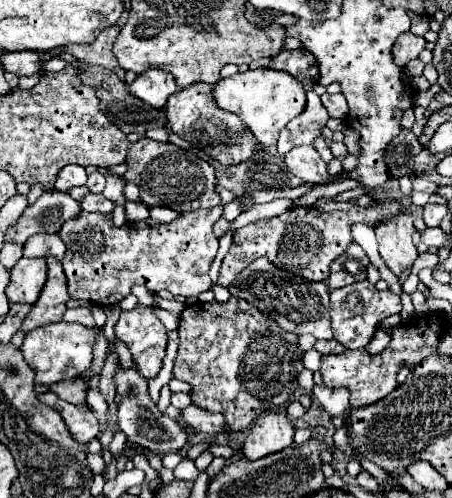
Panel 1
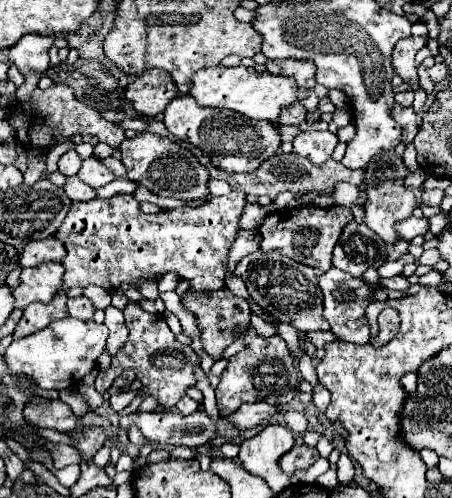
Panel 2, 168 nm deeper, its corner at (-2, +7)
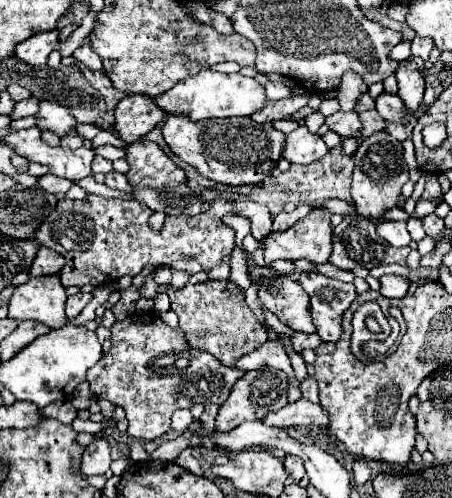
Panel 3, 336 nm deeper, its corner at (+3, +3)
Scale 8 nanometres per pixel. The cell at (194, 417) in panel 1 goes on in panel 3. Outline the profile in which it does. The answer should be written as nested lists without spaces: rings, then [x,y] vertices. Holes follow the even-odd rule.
[[[301,398],[277,412],[269,412],[265,418],[261,418],[261,422],[271,428],[287,430],[289,426],[325,426],[327,416],[319,404],[311,404],[309,400]]]

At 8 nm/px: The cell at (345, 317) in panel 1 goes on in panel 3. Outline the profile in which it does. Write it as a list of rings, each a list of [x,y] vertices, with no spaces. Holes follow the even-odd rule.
[[[301,274],[299,282],[311,296],[311,318],[317,334],[325,342],[335,342],[343,334],[343,312],[357,298],[355,286],[321,274]]]

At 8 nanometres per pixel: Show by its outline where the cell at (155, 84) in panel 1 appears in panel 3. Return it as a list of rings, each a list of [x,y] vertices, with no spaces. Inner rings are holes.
[[[127,94],[115,108],[115,132],[125,144],[131,144],[151,132],[165,116],[153,96]]]

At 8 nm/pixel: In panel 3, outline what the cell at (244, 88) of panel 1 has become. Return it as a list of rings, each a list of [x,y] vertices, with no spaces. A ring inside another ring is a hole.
[[[201,70],[195,76],[189,76],[181,82],[177,82],[169,92],[155,96],[155,102],[167,112],[167,114],[181,114],[197,120],[207,118],[231,118],[231,116],[253,116],[255,112],[263,110],[265,106],[265,88],[255,80],[247,78],[241,72],[235,74],[221,74],[215,70]]]

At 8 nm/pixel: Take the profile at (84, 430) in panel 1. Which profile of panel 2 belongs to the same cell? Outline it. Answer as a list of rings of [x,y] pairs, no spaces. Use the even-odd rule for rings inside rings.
[[[34,398],[24,408],[24,420],[38,428],[54,428],[60,432],[72,432],[82,426],[82,418],[74,416],[70,406],[60,400]]]

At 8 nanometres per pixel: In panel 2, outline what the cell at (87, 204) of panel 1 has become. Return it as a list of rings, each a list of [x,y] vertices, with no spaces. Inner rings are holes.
[[[68,176],[66,184],[64,184],[64,192],[72,198],[72,200],[94,200],[96,194],[90,186],[82,184],[82,180],[78,180],[78,176]]]

